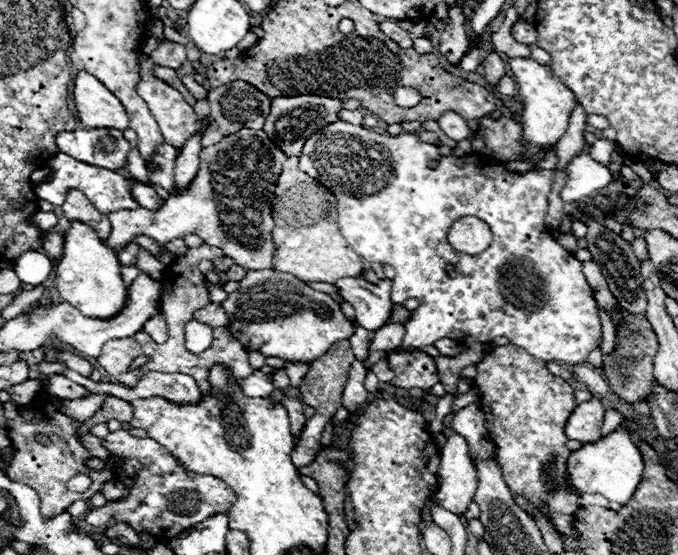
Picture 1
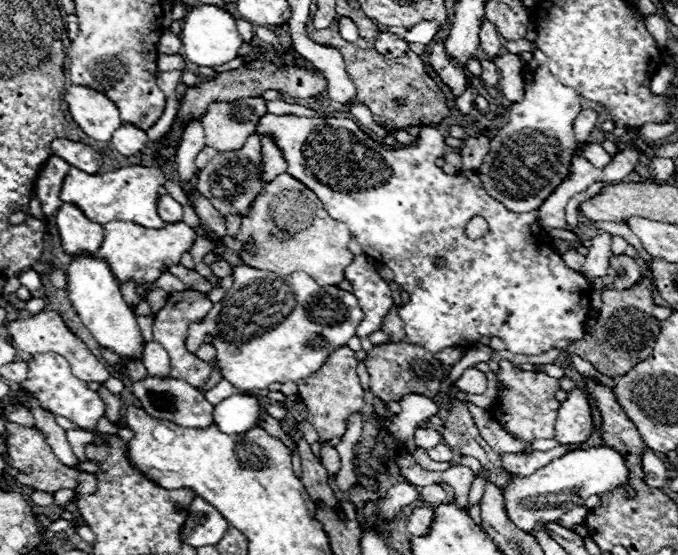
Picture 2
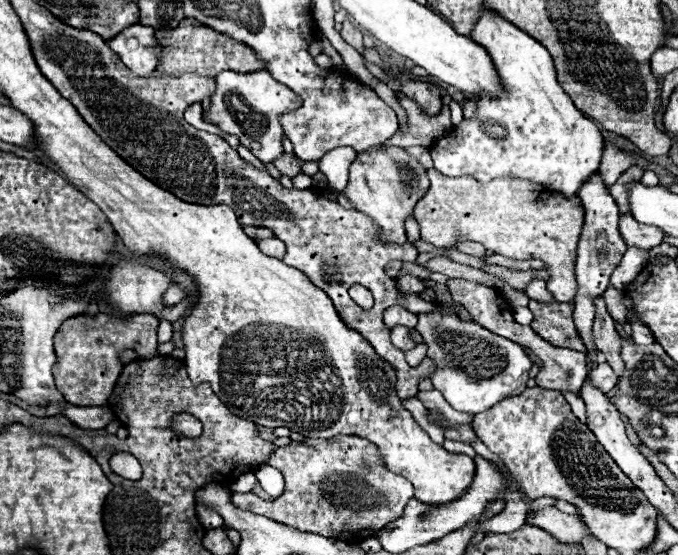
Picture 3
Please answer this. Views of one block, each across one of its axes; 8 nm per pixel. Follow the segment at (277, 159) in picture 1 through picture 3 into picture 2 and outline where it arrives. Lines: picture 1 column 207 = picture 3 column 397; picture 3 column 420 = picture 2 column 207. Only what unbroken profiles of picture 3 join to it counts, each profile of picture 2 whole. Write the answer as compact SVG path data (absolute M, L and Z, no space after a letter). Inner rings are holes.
M252 134L252 136L248 136L246 144L240 150L220 152L216 158L210 160L210 164L206 168L202 168L202 172L198 176L198 190L218 208L218 212L222 216L228 216L232 212L246 216L250 202L262 190L262 184L260 184L260 166L262 166L260 148L262 148L260 136Z

